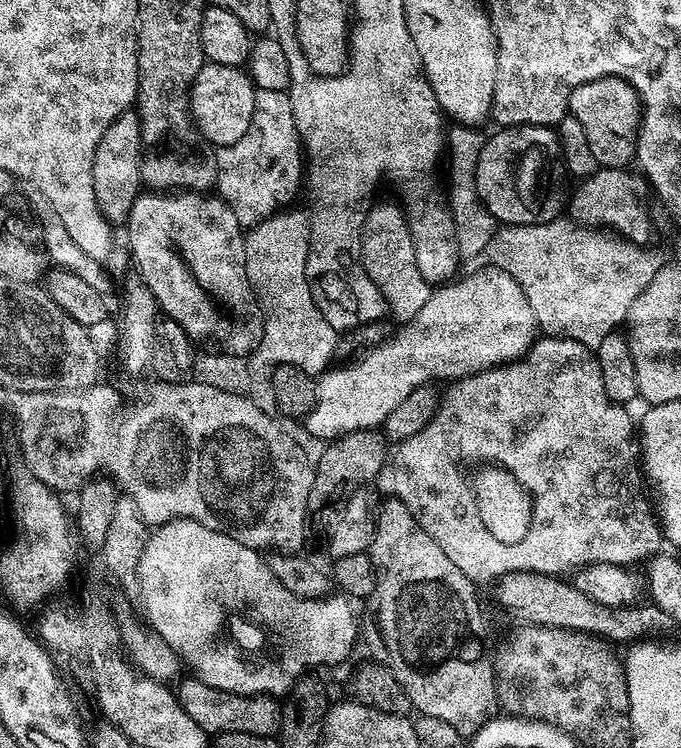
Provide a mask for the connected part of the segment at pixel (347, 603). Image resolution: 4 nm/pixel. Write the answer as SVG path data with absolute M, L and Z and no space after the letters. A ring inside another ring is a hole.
M171 520L149 535L141 556L138 586L139 582L144 610L152 623L151 631L166 641L209 689L226 690L239 696L280 698L283 692L291 693L307 668L345 663L360 632L353 601L347 595L329 594L318 600L302 600L274 578L257 549L247 548L242 542L193 520Z

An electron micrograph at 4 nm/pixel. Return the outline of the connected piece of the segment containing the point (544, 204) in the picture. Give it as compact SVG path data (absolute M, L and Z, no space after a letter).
M522 124L496 131L500 132L485 139L476 167L476 196L493 221L507 226L545 224L557 219L566 208L566 169L559 135L542 124Z

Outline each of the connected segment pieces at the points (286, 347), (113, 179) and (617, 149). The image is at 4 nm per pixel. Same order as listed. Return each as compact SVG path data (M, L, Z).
M286 210L247 229L244 237L246 274L262 313L262 331L250 360L257 369L293 364L302 370L318 368L323 373L333 363L338 333L330 320L322 318L306 278L308 243L312 237L310 220L305 213L303 216L300 212L282 211Z
M135 111L124 112L102 134L102 142L94 150L94 198L98 198L98 210L113 226L124 226L134 202L142 195L140 164L146 159L146 145L142 138L140 118Z
M603 76L578 86L568 95L568 112L578 118L599 167L627 169L631 160L637 159L642 105L628 81L620 76Z

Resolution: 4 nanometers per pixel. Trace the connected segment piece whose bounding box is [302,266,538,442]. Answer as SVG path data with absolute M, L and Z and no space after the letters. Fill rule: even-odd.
M484 266L481 272L462 276L433 291L432 300L422 306L419 314L407 321L401 327L404 329L401 332L399 329L394 339L371 349L367 353L368 360L348 364L345 368L333 367L319 377L316 405L302 420L310 435L317 436L323 442L331 442L360 429L379 429L390 412L396 406L402 406L402 402L406 402L409 395L414 394L414 390L418 390L423 384L441 382L440 380L456 382L463 377L476 375L478 370L511 364L532 347L537 339L538 329L534 310L530 310L530 302L526 302L522 286L518 286L518 282L510 278L510 274L491 266Z

